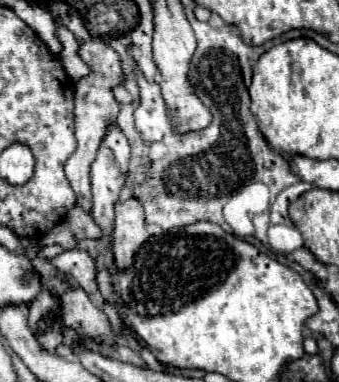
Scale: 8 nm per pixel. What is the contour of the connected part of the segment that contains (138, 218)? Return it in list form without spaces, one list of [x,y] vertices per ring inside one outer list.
[[[137,199],[115,205],[115,225],[111,235],[111,251],[115,267],[119,271],[129,269],[135,263],[135,255],[147,243],[149,235],[145,229],[143,207]]]

